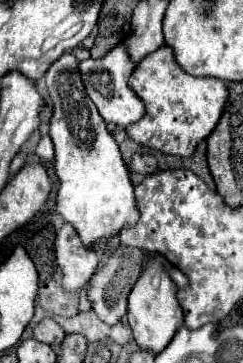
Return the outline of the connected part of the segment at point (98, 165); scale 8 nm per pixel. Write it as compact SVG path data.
M66 53L52 63L46 71L46 85L52 99L50 137L56 149L54 171L60 181L56 211L74 227L80 241L96 251L98 243L108 245L124 227L132 227L140 219L130 171L98 109L94 109L94 103L84 91L78 61L72 53Z

